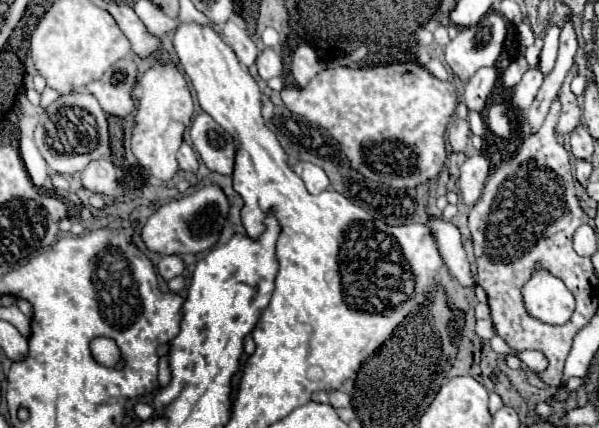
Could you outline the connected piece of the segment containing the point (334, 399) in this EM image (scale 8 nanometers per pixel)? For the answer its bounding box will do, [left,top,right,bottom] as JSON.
[328,390,350,408]

